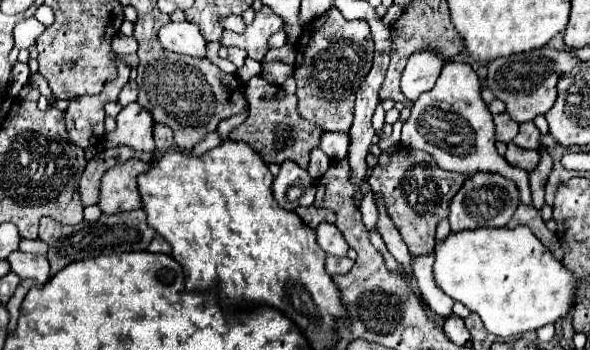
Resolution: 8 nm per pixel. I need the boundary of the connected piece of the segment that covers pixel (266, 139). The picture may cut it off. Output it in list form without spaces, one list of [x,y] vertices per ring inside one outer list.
[[[252,77],[244,85],[246,99],[250,103],[250,115],[248,119],[230,131],[232,141],[246,141],[252,145],[264,159],[264,163],[284,163],[286,159],[292,159],[300,167],[308,167],[310,151],[320,145],[320,137],[324,129],[320,129],[314,123],[308,123],[298,115],[296,109],[296,95],[288,95],[284,91],[284,99],[280,97],[280,87],[266,83],[262,77]]]

